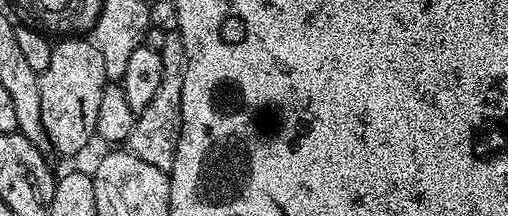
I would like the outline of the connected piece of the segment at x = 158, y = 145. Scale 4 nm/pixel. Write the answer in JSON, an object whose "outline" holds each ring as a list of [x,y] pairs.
{"outline":[[[168,32],[165,47],[161,47],[159,54],[163,64],[161,87],[157,90],[157,95],[153,95],[149,107],[137,114],[135,126],[125,145],[130,153],[137,155],[137,159],[145,159],[145,163],[153,163],[153,167],[170,171],[177,155],[177,139],[181,135],[181,87],[183,72],[187,70],[185,43],[181,43],[179,32]]]}

